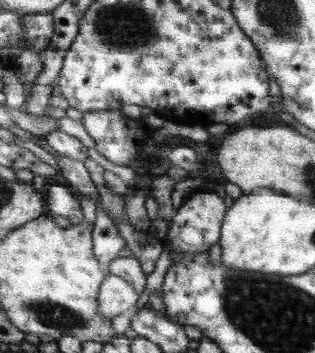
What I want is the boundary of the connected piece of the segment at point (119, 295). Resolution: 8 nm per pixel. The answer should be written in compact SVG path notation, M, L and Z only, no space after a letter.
M112 273L107 274L105 283L102 283L99 304L105 318L113 318L122 311L136 307L140 295L134 291L129 281Z

